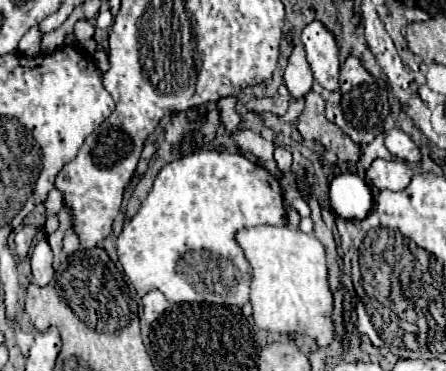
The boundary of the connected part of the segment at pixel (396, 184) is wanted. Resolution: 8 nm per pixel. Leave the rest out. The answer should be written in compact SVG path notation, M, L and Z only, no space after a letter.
M373 160L367 170L367 180L379 190L403 190L407 188L413 170L399 160Z

